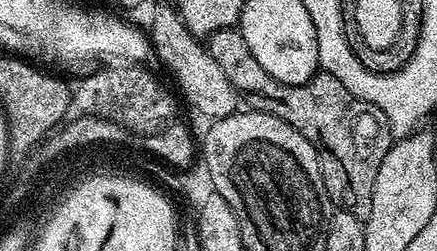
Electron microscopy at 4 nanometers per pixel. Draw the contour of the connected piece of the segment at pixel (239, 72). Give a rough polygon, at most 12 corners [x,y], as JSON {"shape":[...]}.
{"shape":[[235,27],[205,46],[248,108],[335,158],[330,202],[367,216],[393,142],[329,73],[285,85]]}

